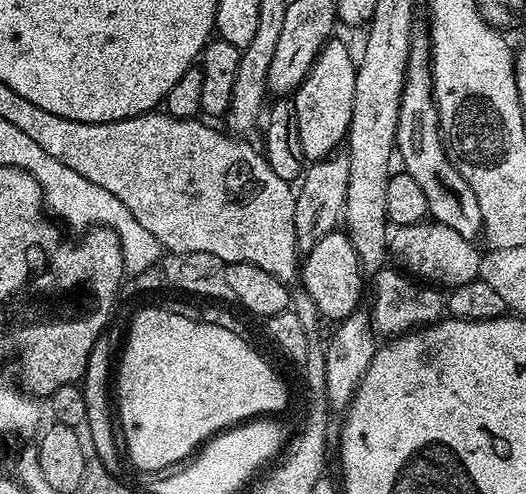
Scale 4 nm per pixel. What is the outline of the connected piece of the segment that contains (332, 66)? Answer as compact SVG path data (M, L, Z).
M332 38L318 52L304 82L292 94L296 106L296 126L300 134L300 150L307 161L313 162L332 155L343 147L352 122L352 97L356 94L356 60L339 38Z

